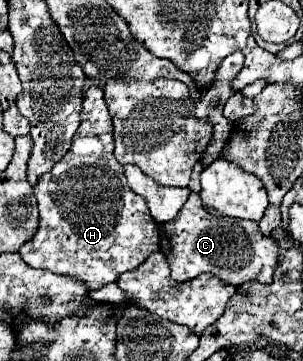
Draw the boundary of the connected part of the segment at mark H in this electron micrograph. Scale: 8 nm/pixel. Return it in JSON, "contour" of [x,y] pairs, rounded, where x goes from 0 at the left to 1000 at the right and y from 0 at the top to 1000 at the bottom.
{"contour":[[[300,241],[274,274],[267,346],[241,380],[241,402],[175,474],[142,485],[116,512],[116,546],[129,562],[129,634],[116,657],[69,684],[69,717],[116,745],[155,745],[168,756],[228,762],[281,784],[287,801],[333,801],[353,784],[380,784],[399,756],[452,745],[492,701],[525,690],[525,645],[492,573],[465,540],[446,540],[413,496],[393,452],[353,452],[373,429],[373,346],[340,274],[333,241]]]}

